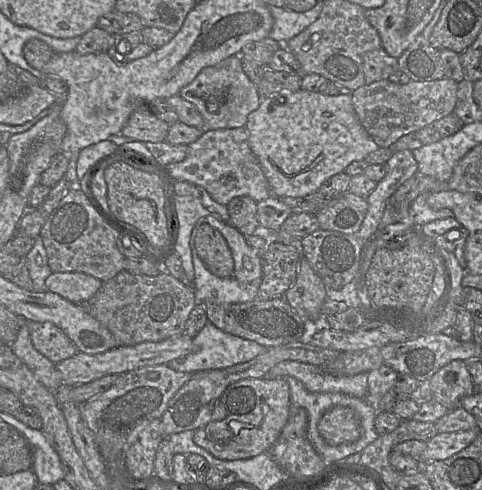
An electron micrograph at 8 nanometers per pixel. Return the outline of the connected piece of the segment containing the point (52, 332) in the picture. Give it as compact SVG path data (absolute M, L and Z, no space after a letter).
M26 321L34 348L53 363L73 357L79 349L71 339L51 322Z

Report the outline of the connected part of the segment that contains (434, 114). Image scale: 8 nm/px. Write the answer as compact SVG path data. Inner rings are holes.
M443 78L396 84L389 79L365 84L352 92L352 103L358 120L381 148L389 148L400 137L414 133L451 114L457 101L458 82Z

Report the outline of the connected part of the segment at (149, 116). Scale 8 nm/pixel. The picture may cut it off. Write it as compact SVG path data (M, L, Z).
M140 105L129 116L121 134L140 142L165 141L170 125L151 112L150 106Z

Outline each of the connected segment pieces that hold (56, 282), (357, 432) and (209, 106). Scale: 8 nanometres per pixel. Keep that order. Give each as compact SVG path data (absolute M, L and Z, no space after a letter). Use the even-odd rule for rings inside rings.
M81 272L51 273L45 280L48 291L75 304L85 304L98 292L102 283L101 280Z
M336 406L327 410L320 418L317 429L330 446L355 442L361 435L360 421L349 407Z
M240 55L230 56L202 69L179 94L195 105L203 117L205 130L245 127L248 115L260 106L262 100L258 87L243 70Z

